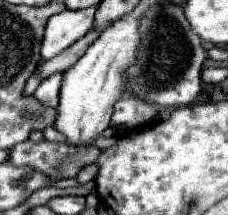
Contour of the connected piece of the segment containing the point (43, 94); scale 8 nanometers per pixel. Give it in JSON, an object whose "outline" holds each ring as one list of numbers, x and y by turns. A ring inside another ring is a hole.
{"outline":[[55,73,55,77,47,77,47,81,43,81,37,91,35,97,45,105,45,107,55,107,59,105,59,85,63,81,63,73]]}

